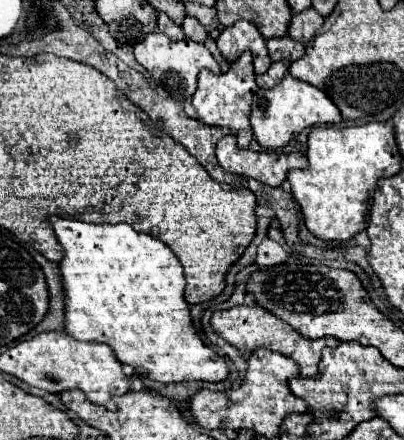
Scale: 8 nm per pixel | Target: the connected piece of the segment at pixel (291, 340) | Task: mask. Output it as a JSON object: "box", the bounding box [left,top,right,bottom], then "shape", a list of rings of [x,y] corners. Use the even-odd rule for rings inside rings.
{"box":[211,305,339,377],"shape":[[[239,305],[239,307],[231,307],[227,311],[217,311],[211,319],[211,325],[217,335],[221,335],[225,341],[229,341],[233,347],[237,347],[241,351],[255,351],[259,347],[267,347],[271,351],[277,351],[277,353],[283,353],[283,355],[295,359],[301,367],[303,377],[317,375],[323,347],[337,347],[339,345],[339,339],[335,339],[335,337],[307,339],[307,337],[299,335],[291,325],[283,323],[281,319],[277,319],[273,313],[269,313],[267,309],[263,309],[259,305],[251,305],[251,307]]]}

